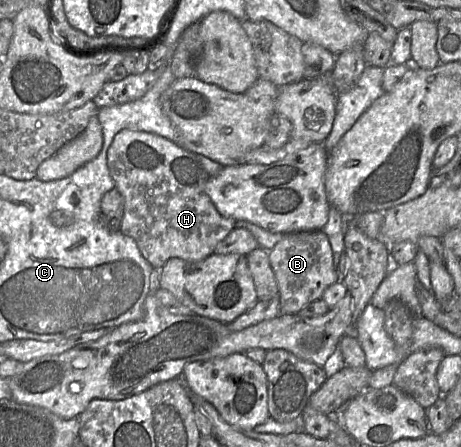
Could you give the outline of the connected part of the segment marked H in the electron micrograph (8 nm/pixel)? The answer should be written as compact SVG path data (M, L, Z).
M132 129L118 132L108 149L108 168L124 198L119 231L135 240L142 256L153 269L161 269L171 258L203 260L212 255L217 244L235 228L236 220L222 216L205 193L210 176L196 160L196 155L162 136Z

